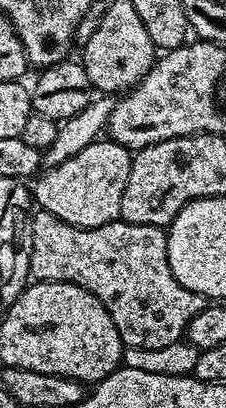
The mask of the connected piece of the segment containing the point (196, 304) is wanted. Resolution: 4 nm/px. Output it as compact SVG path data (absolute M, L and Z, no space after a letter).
M37 209L32 214L31 223L31 263L29 271L33 281L66 281L72 285L91 291L103 307L107 307L109 321L115 323L119 331L121 344L125 349L154 349L171 347L171 343L186 336L191 319L203 311L207 298L192 293L171 271L167 255L167 233L160 225L136 225L120 219L107 223L103 227L75 227L55 219L47 211Z

